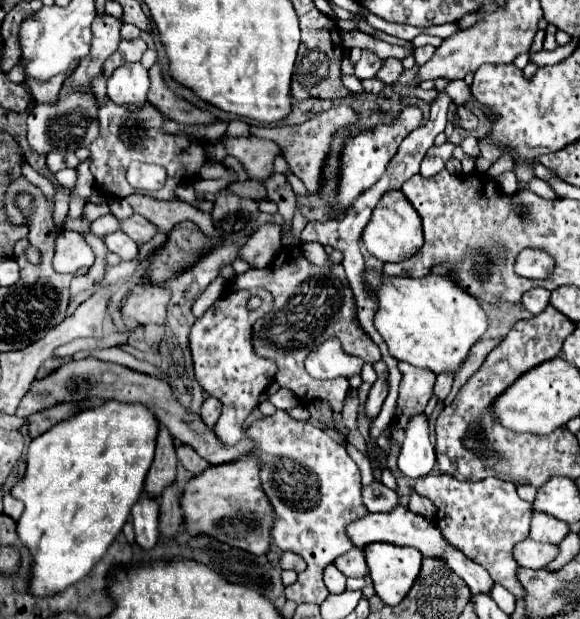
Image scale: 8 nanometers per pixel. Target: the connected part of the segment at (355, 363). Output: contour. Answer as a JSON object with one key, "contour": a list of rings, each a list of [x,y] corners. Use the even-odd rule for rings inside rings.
{"contour":[[[336,337],[324,341],[318,349],[308,353],[306,361],[312,361],[310,375],[316,379],[336,379],[336,377],[352,377],[358,375],[364,361],[360,357],[352,357],[342,351],[342,345]]]}

